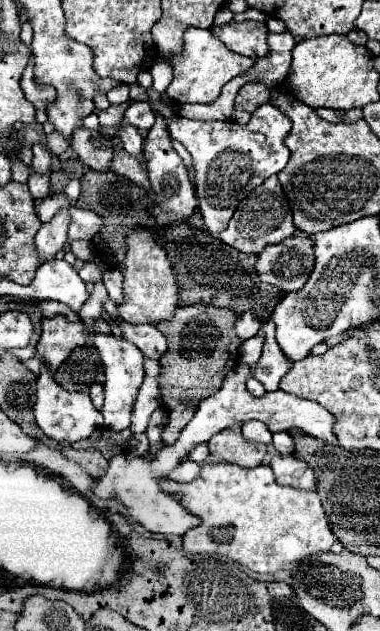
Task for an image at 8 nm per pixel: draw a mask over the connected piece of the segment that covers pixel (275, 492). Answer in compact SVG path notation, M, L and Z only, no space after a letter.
M204 464L196 480L188 484L164 480L164 490L172 496L176 494L188 512L202 518L198 528L184 534L184 550L190 554L222 554L236 560L238 564L248 566L254 572L274 574L284 564L296 564L308 556L328 552L334 544L334 534L328 526L318 494L276 484L270 466L240 468L236 464Z

